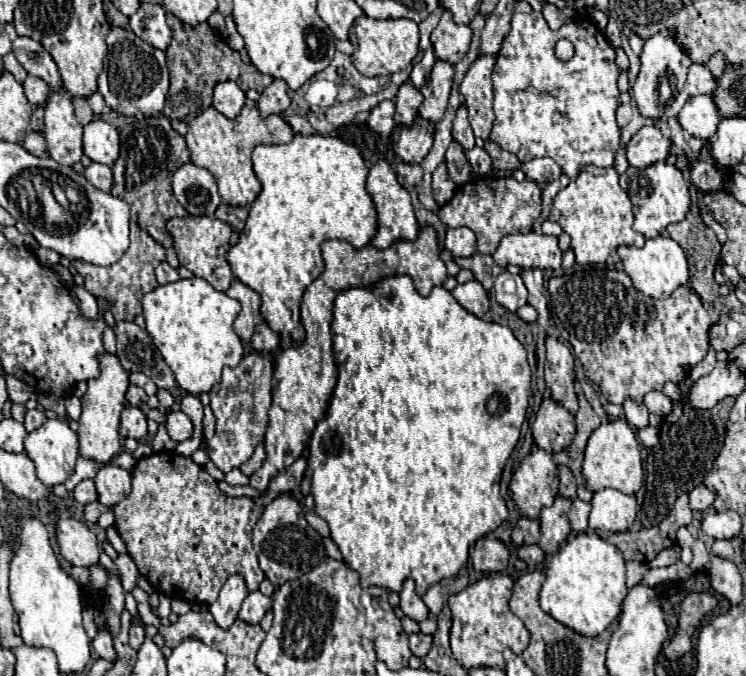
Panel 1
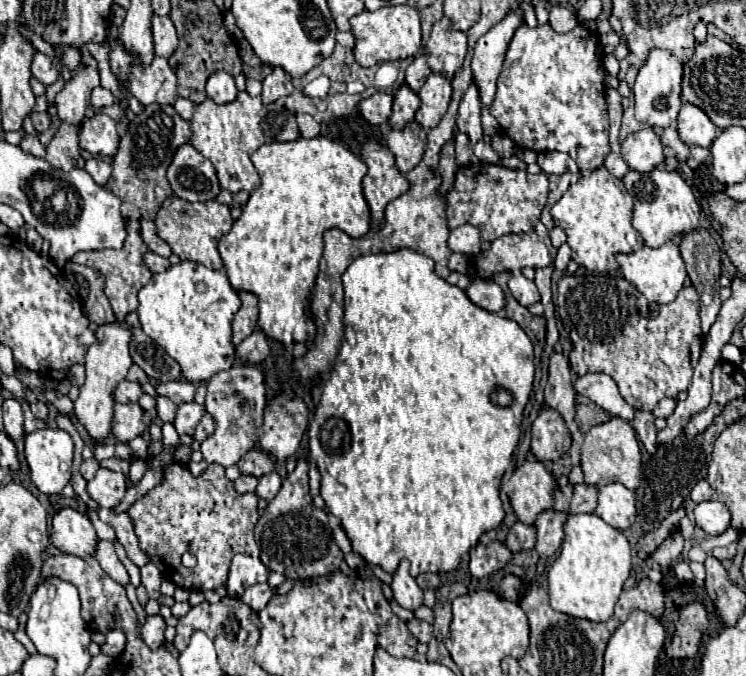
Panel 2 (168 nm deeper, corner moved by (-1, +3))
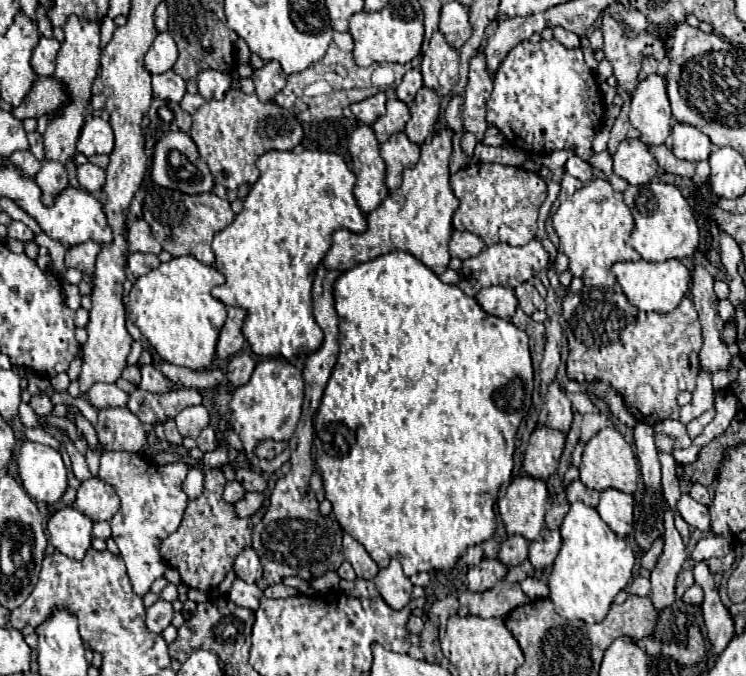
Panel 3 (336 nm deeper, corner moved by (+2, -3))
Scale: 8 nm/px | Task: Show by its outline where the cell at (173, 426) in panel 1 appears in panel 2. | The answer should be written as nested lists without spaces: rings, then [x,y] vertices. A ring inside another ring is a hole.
[[[188,402],[188,404],[180,404],[178,406],[178,412],[176,412],[176,420],[174,420],[174,428],[180,436],[184,434],[194,434],[202,414],[204,414],[204,406],[196,404],[196,402]]]

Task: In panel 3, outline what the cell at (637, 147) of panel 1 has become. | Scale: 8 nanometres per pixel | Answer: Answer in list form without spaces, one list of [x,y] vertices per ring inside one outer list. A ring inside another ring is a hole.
[[[625,138],[613,154],[613,170],[629,184],[649,184],[657,172],[657,160],[639,138]]]

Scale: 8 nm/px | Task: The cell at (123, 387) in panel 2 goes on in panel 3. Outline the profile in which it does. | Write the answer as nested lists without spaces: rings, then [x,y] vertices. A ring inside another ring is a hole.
[[[93,384],[85,394],[79,394],[83,400],[87,400],[95,408],[111,408],[111,406],[125,406],[127,404],[127,392],[119,390],[115,384]]]

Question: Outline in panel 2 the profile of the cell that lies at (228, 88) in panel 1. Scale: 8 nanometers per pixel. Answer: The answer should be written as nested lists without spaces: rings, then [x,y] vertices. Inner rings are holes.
[[[214,72],[208,78],[206,92],[208,92],[208,98],[212,98],[216,104],[230,104],[238,96],[234,78],[228,72]]]

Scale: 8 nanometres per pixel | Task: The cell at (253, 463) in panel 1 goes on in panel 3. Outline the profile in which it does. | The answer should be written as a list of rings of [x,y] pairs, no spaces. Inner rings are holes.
[[[239,468],[237,482],[245,488],[245,492],[263,492],[267,488],[263,474],[259,470],[253,470],[253,468]]]

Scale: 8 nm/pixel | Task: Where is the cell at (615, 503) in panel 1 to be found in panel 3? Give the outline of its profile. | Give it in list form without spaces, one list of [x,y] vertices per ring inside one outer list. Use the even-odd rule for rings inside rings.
[[[615,488],[603,490],[597,512],[617,536],[625,538],[633,530],[633,496],[631,494],[619,492]]]

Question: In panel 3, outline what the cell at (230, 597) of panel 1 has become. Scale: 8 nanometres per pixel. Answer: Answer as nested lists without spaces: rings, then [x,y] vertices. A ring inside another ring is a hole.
[[[251,546],[245,548],[237,556],[237,560],[235,560],[235,574],[239,578],[243,578],[245,582],[249,582],[249,584],[253,584],[253,582],[257,582],[257,578],[261,578],[263,566],[261,566],[261,560],[259,560],[259,556],[255,554],[255,550]]]

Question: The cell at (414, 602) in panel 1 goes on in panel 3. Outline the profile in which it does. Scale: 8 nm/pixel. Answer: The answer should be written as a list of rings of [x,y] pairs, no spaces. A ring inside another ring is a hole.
[[[393,558],[387,568],[381,568],[379,574],[373,578],[373,582],[375,582],[379,594],[383,596],[383,600],[393,610],[401,610],[403,606],[409,604],[413,584],[403,574],[403,568],[401,568],[401,564],[399,564],[397,558]]]

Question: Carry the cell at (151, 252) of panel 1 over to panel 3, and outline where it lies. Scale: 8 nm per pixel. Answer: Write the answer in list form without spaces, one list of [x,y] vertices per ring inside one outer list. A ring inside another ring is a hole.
[[[87,240],[83,244],[71,246],[65,252],[65,266],[67,268],[77,268],[81,272],[92,275],[95,268],[95,258],[99,254],[99,244],[95,240]]]

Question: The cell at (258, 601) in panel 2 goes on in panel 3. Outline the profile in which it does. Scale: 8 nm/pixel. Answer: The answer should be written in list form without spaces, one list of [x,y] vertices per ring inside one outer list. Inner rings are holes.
[[[235,578],[227,598],[233,600],[237,606],[243,606],[243,608],[249,608],[249,610],[257,610],[259,608],[259,600],[263,598],[263,590],[257,584],[247,584],[241,578]]]

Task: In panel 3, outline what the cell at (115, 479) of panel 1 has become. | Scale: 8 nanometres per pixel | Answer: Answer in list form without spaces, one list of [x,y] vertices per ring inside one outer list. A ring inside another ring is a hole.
[[[91,478],[81,482],[77,490],[75,508],[89,516],[93,522],[111,520],[119,510],[119,496],[117,492],[99,478]]]

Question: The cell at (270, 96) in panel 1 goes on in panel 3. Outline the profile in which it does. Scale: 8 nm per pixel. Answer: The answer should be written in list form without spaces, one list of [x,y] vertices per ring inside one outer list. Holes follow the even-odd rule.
[[[271,60],[263,68],[253,70],[253,82],[255,82],[255,94],[259,96],[259,100],[269,102],[275,98],[275,94],[279,94],[285,88],[287,74],[283,72],[277,60]]]

